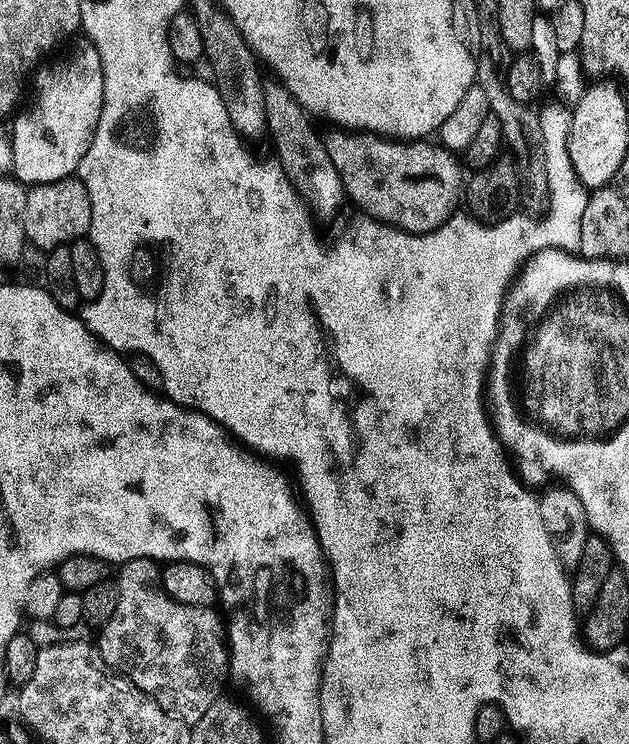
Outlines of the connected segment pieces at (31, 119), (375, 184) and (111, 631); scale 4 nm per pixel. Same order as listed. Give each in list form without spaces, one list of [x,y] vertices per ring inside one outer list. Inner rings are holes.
[[[80,38],[61,60],[47,64],[35,69],[36,101],[33,102],[32,108],[26,109],[25,112],[17,111],[16,121],[10,124],[12,142],[10,172],[25,186],[31,184],[46,186],[50,182],[75,177],[86,150],[90,150],[90,142],[94,138],[98,118],[102,114],[102,58],[98,58],[98,50],[92,45],[91,40]]]
[[[332,128],[332,131],[328,134],[326,132],[322,139],[330,162],[342,178],[347,199],[350,202],[352,200],[363,215],[373,220],[392,224],[404,232],[432,232],[454,215],[459,200],[461,203],[462,189],[466,184],[465,169],[461,161],[439,142],[428,144],[432,142],[424,138],[405,142],[387,136],[377,136],[374,132],[343,128]]]
[[[127,560],[125,564],[119,565],[117,572],[120,573],[118,573],[117,576],[115,573],[114,576],[114,583],[116,589],[118,590],[118,610],[114,610],[114,614],[99,629],[100,644],[98,643],[98,651],[100,653],[100,657],[103,658],[103,660],[106,662],[106,666],[110,666],[113,672],[119,672],[120,675],[125,676],[125,678],[127,678],[131,684],[141,688],[145,692],[145,694],[147,694],[147,696],[153,696],[153,698],[155,698],[155,700],[158,702],[158,706],[161,708],[161,710],[168,713],[168,715],[175,716],[177,720],[182,720],[185,724],[191,726],[198,722],[198,718],[202,718],[202,714],[206,714],[206,710],[210,710],[210,706],[212,705],[212,703],[214,703],[218,699],[221,699],[222,692],[220,692],[220,687],[223,686],[224,680],[226,684],[226,677],[228,676],[228,645],[226,643],[226,628],[225,625],[222,623],[221,617],[217,615],[217,613],[216,616],[214,613],[212,613],[214,611],[211,607],[196,607],[194,605],[186,605],[182,602],[172,600],[171,597],[169,597],[167,593],[164,592],[164,589],[161,588],[161,569],[161,565],[155,560]]]

